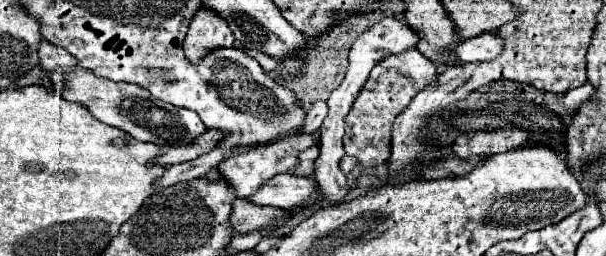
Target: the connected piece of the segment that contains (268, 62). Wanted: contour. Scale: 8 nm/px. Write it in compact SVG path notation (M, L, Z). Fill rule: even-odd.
M252 50L252 58L256 58L260 62L260 66L266 70L266 72L274 72L278 68L278 60L264 54L264 52L258 52L258 50Z

